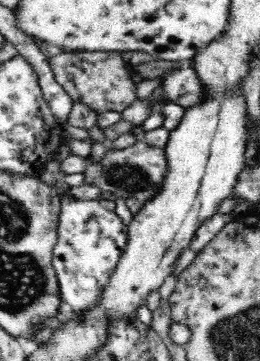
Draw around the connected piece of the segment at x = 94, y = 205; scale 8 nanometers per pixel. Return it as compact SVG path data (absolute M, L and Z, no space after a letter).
M65 194L62 198L60 225L58 228L59 240L55 246L54 267L56 268L61 287L61 294L65 303L70 304L74 312L79 312L87 306L91 306L106 284L115 265L123 253L127 242L127 223L116 213L101 206L97 200L77 200Z

